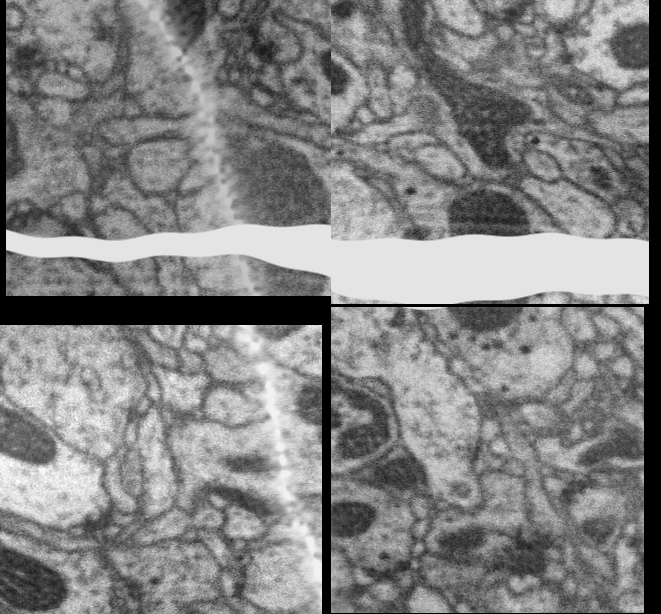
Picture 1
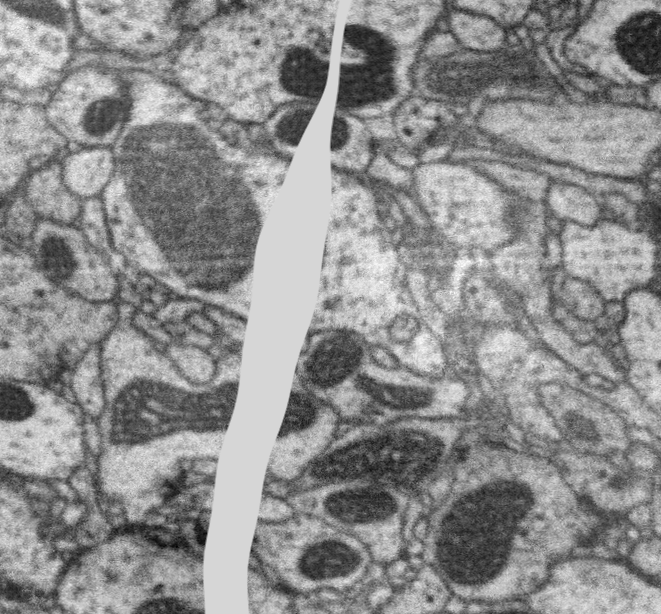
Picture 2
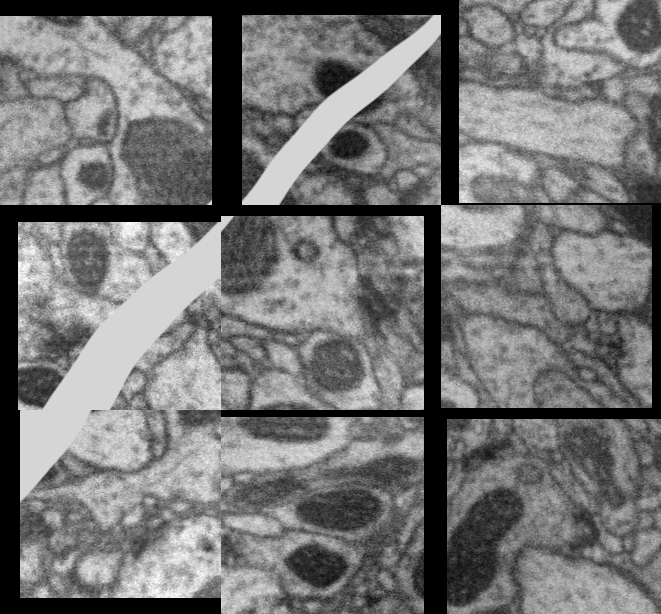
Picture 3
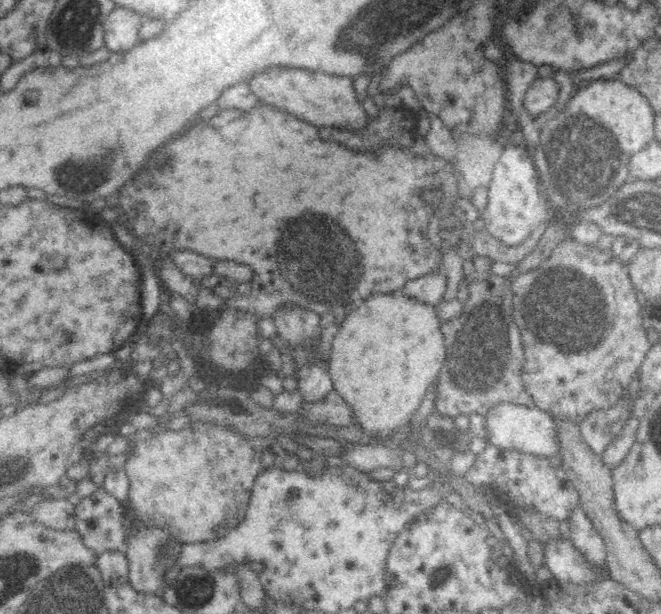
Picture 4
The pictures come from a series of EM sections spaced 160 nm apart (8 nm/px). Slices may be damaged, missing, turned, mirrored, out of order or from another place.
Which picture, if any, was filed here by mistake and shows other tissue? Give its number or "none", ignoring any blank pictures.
4

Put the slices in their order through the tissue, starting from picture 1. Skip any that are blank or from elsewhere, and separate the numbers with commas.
1, 2, 3

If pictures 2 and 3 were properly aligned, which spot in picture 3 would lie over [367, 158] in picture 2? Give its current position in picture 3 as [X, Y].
[376, 163]

